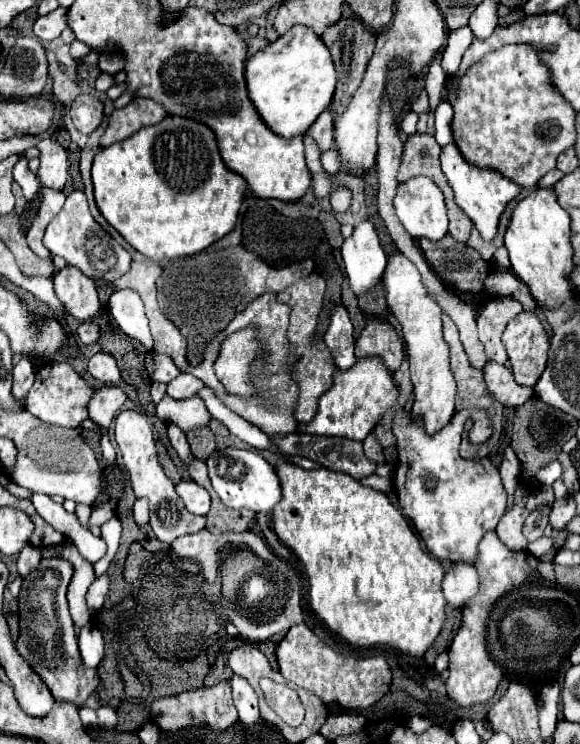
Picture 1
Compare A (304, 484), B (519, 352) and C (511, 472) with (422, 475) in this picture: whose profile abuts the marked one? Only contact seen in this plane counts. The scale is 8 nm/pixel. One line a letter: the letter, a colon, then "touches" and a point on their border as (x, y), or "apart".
A: touches (418, 536)
B: apart
C: touches (503, 487)

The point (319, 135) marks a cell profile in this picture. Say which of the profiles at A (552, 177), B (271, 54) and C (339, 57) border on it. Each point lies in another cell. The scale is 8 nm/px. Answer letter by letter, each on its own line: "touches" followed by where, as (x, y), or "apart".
A: apart
B: touches (315, 119)
C: touches (331, 113)

